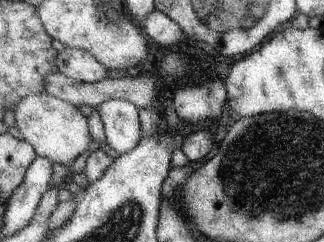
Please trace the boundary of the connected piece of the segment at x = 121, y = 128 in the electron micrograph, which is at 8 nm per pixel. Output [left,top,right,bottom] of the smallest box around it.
[96,99,139,154]

